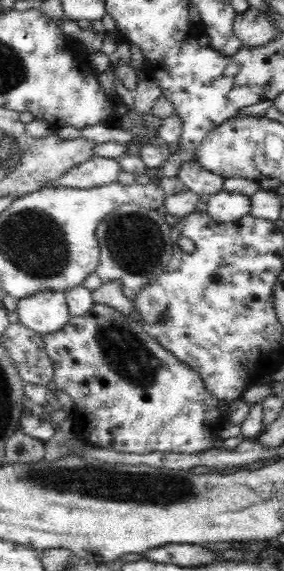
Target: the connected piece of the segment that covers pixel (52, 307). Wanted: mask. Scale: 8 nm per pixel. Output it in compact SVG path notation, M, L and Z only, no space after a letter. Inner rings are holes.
M40 291L17 302L19 323L39 335L50 335L66 326L69 310L64 292Z

